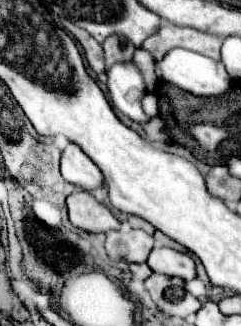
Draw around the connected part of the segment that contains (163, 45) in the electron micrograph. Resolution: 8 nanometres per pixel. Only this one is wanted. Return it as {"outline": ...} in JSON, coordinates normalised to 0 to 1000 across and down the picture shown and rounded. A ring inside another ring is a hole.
{"outline":[[[680,71],[664,83],[664,95],[639,101],[631,113],[614,113],[581,144],[622,156],[639,187],[664,187],[664,175],[680,175],[705,150],[730,150],[730,144],[846,163],[846,169],[905,187],[913,181],[913,132],[921,132],[921,120],[838,101],[822,89]]]}

